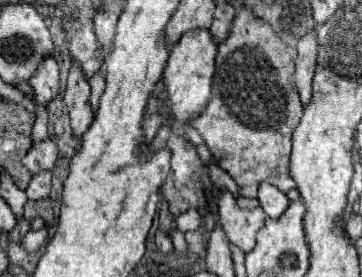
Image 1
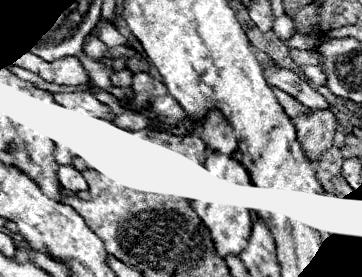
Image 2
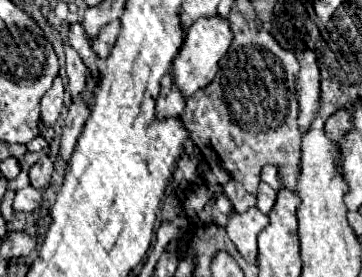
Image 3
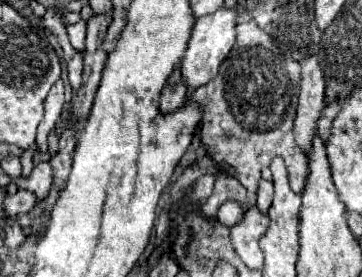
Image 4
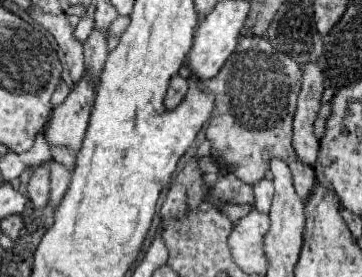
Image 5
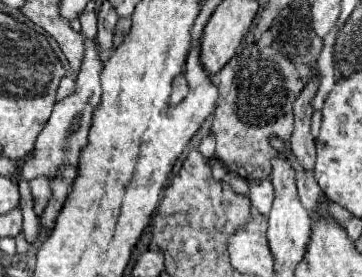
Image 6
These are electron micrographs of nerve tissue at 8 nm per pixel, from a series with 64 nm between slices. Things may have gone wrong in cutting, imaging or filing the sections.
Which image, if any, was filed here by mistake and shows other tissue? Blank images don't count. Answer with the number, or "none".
none

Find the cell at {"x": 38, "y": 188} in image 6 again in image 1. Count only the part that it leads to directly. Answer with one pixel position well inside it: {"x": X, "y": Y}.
{"x": 41, "y": 158}

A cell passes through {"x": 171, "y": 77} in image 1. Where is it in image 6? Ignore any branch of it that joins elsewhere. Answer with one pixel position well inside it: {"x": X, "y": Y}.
{"x": 229, "y": 25}

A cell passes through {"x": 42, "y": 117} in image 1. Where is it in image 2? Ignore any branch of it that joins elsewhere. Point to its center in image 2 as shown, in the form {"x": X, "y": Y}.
{"x": 282, "y": 29}

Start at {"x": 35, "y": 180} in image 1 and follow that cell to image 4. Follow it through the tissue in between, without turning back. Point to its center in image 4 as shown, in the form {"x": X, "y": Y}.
{"x": 14, "y": 205}

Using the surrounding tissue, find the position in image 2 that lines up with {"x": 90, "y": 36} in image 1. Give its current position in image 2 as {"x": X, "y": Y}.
{"x": 322, "y": 133}

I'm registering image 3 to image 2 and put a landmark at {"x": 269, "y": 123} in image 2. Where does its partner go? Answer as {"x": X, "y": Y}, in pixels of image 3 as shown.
{"x": 121, "y": 80}

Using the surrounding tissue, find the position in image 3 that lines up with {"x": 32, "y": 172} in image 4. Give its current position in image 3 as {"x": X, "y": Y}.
{"x": 32, "y": 172}

